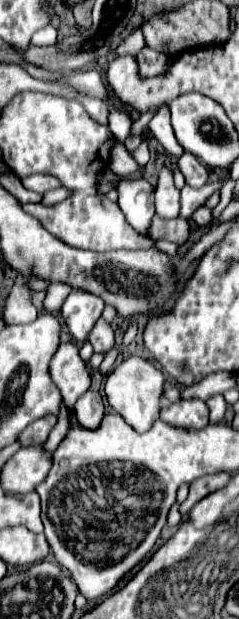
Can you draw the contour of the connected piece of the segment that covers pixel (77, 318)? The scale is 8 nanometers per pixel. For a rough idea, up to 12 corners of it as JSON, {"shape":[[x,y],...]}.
{"shape":[[70,291],[60,313],[74,341],[88,341],[104,301]]}

